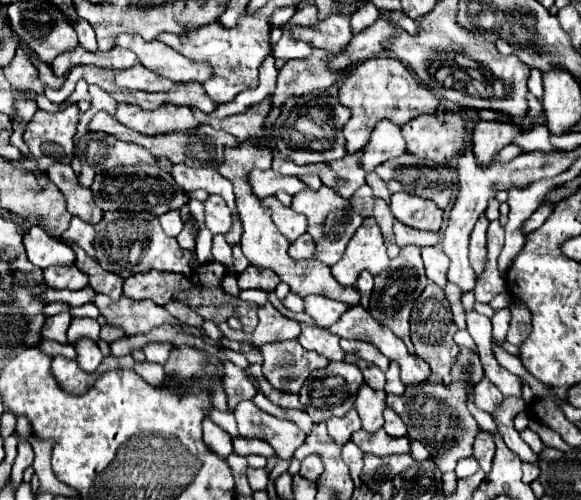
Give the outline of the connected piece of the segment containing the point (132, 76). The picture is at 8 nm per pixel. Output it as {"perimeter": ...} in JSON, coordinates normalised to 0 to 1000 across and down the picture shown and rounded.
{"perimeter":[[[243,126],[229,130],[229,138],[219,142],[201,142],[201,170],[212,178],[229,178],[229,182],[256,182],[256,186],[274,186],[274,182],[291,182],[301,178],[305,166],[287,162],[274,154],[270,146],[253,142]]]}

